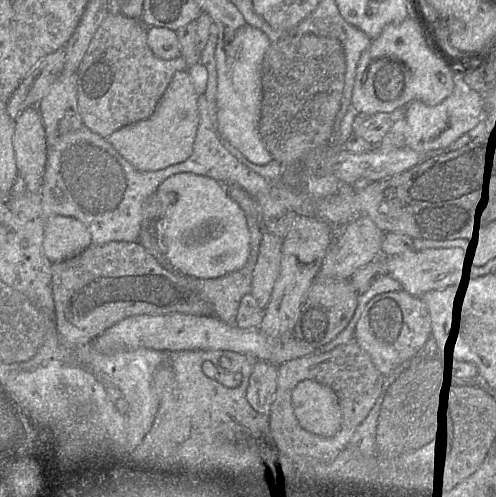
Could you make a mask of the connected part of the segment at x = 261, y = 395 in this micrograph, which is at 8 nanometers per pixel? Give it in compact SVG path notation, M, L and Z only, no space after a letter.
M265 361L257 362L250 374L246 398L258 414L268 413L271 393L277 378L277 365Z

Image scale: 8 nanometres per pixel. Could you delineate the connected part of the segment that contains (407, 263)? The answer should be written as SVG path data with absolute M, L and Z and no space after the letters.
M435 248L435 249L421 249L421 250L406 251L403 254L386 259L386 267L387 267L387 275L389 275L392 279L394 279L400 284L401 286L400 290L408 293L413 297L420 297L421 295L429 291L439 290L449 286L458 285L461 283L465 275L465 272L471 272L471 271L465 271L465 252L461 248L444 248L444 249Z

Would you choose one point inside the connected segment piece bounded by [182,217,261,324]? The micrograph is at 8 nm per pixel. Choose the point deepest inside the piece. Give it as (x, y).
(225, 293)

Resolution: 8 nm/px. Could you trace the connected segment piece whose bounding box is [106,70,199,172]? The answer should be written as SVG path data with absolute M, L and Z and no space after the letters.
M188 71L176 72L152 115L124 126L106 139L138 171L153 172L185 161L192 153L198 128L197 97Z

